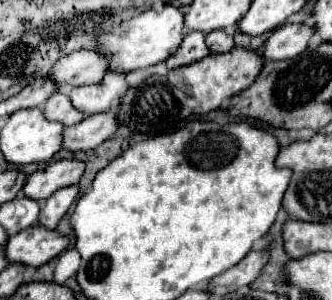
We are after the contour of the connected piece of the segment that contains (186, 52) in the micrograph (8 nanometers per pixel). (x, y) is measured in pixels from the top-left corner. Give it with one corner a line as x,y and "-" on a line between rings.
191,31
185,35
179,51
175,55
171,55
171,59
167,59
165,63
169,69
177,69
177,67
185,67
189,63
195,63
207,55
211,55
211,49
205,43
205,33

